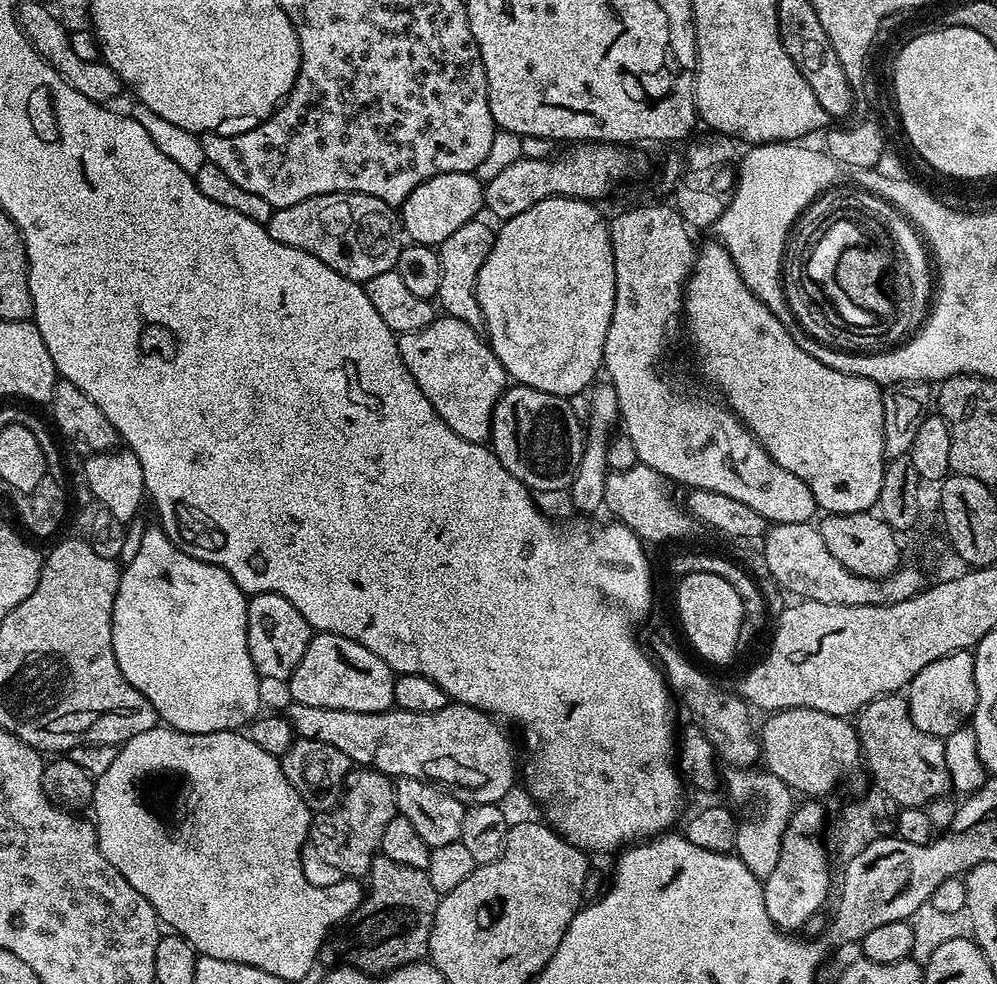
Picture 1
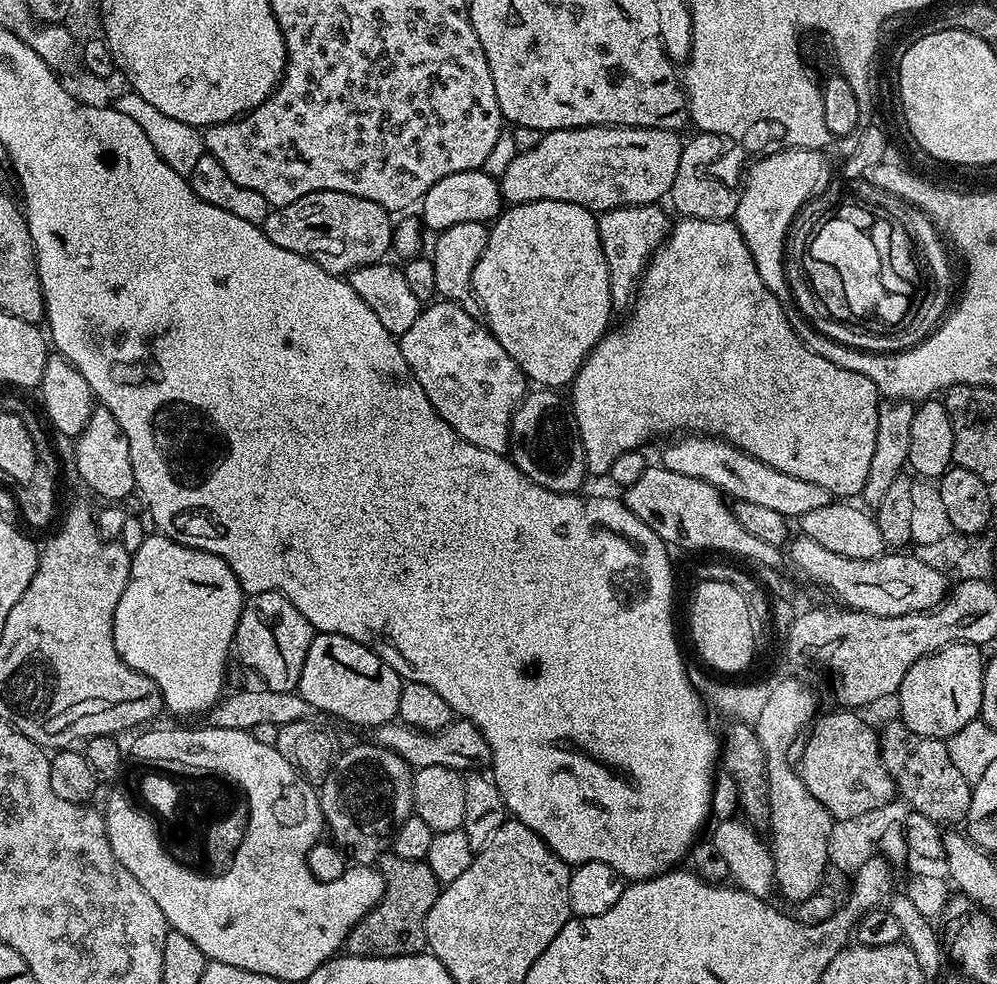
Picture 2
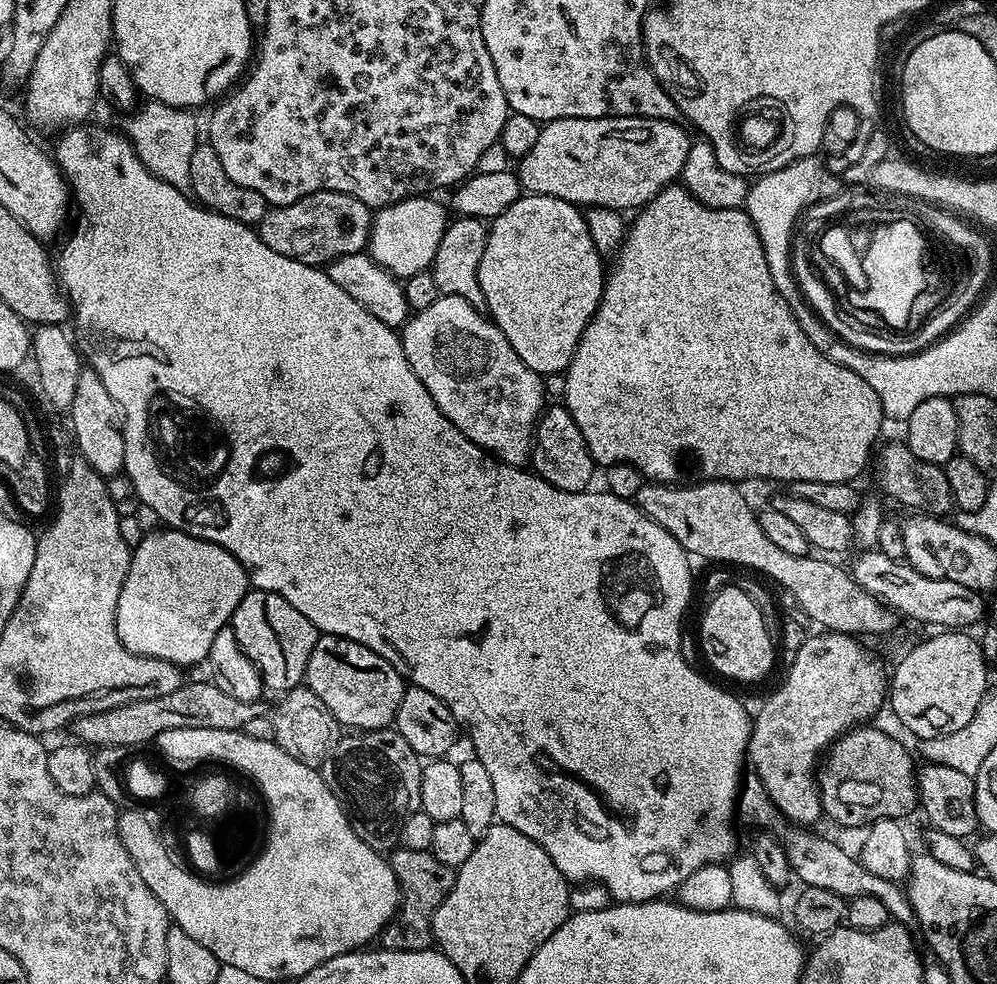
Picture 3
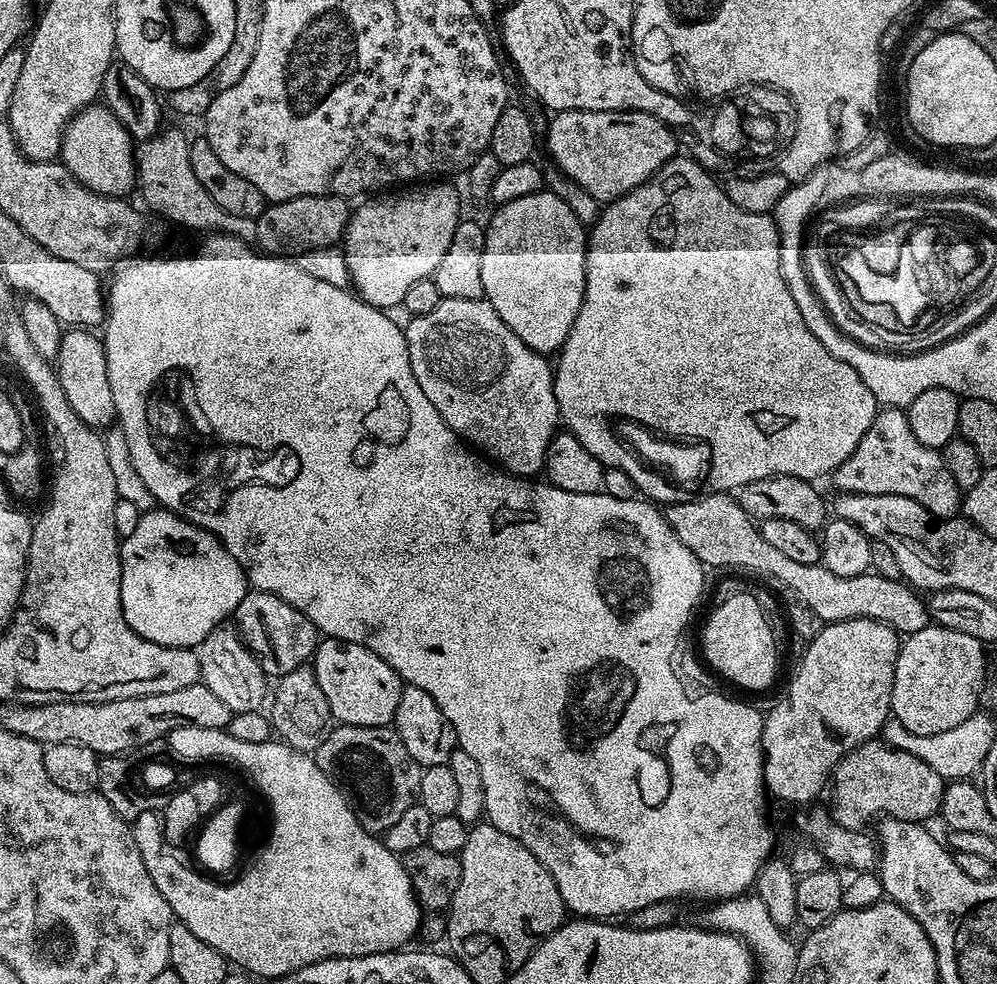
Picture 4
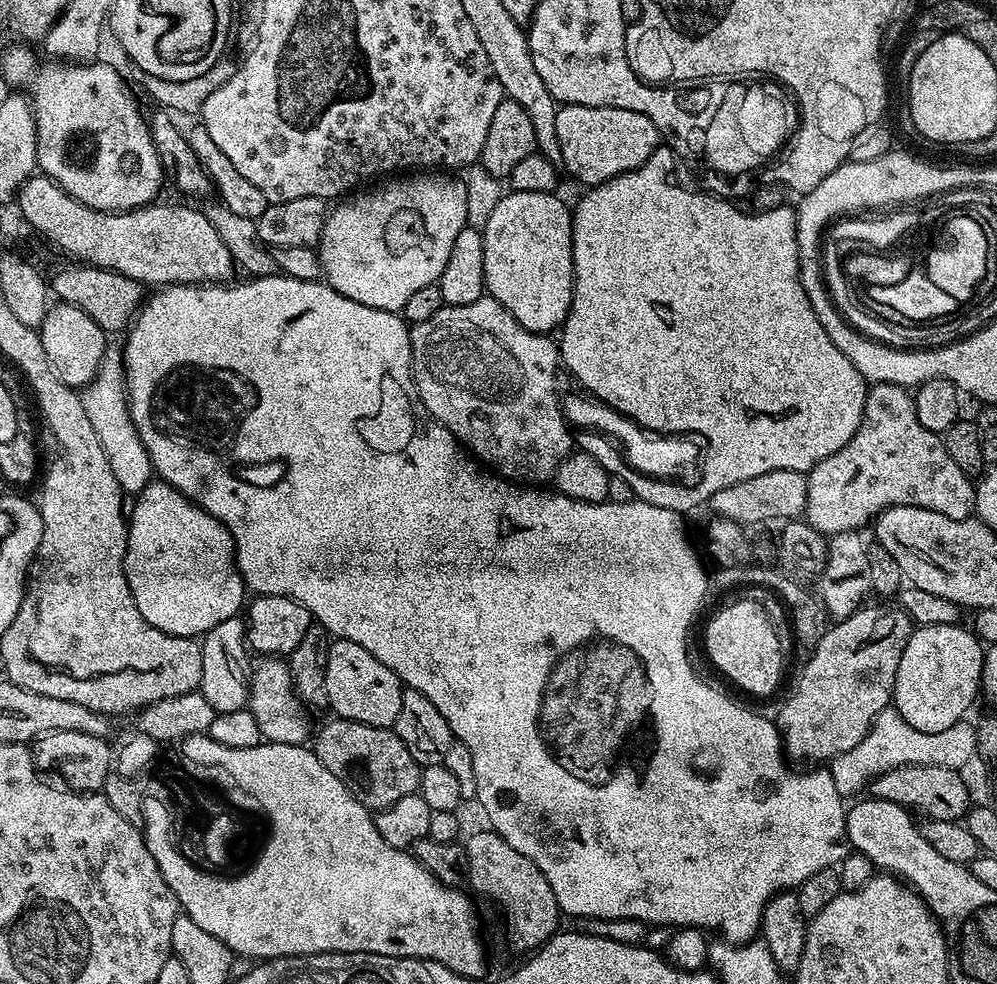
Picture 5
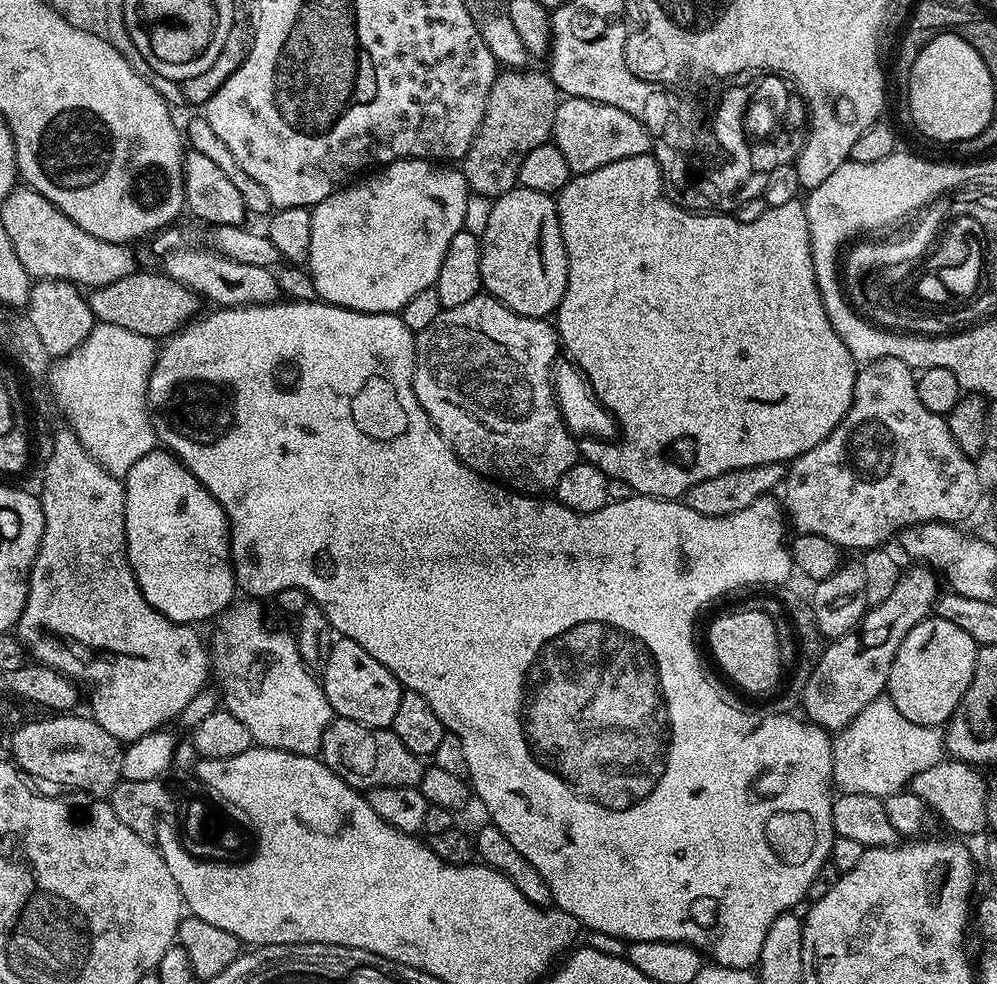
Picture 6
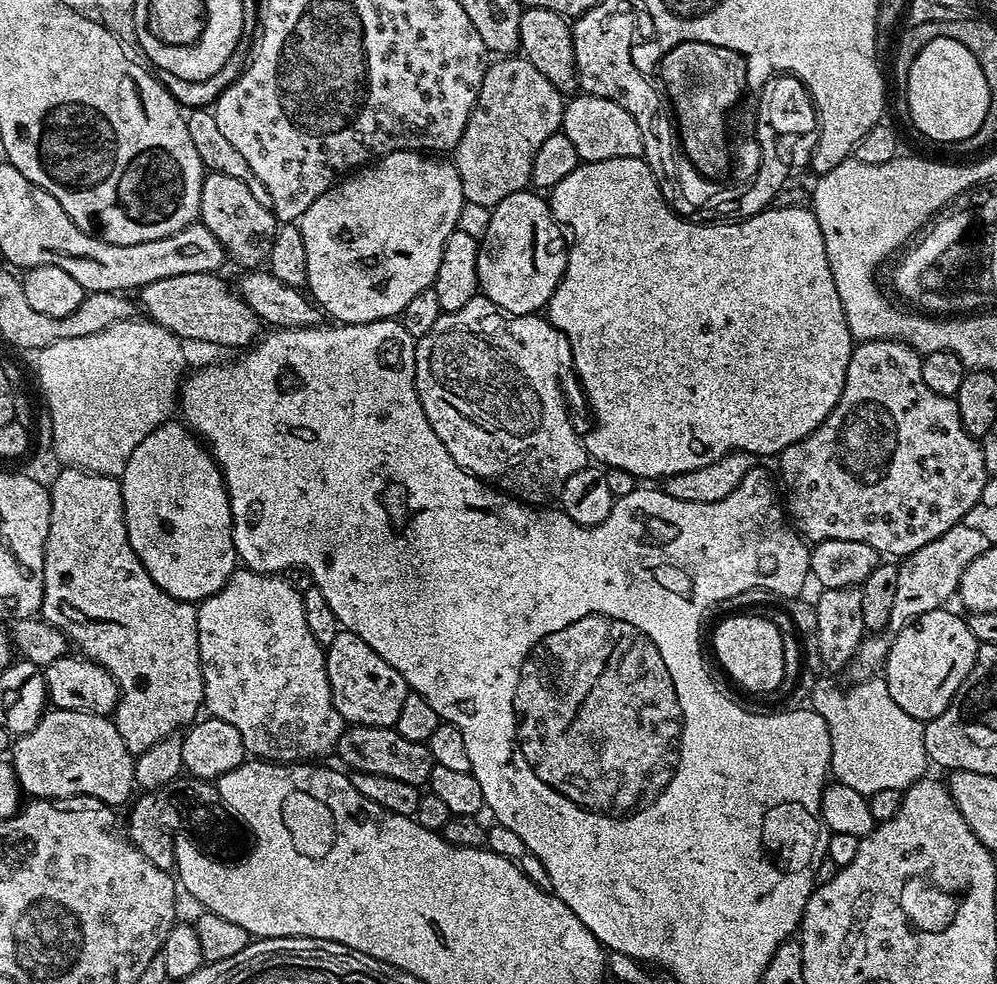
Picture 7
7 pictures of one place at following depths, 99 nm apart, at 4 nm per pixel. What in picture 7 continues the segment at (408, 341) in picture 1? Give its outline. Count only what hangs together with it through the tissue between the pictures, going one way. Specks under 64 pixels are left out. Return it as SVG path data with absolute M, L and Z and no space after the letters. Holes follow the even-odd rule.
M477 294L462 306L462 310L445 312L434 322L434 330L426 334L421 340L416 341L416 393L422 402L422 410L426 410L426 418L430 426L434 426L434 434L442 438L446 450L450 450L450 458L458 462L470 474L474 474L478 479L483 480L497 488L501 492L506 492L518 500L533 506L544 506L555 501L564 489L566 478L578 470L589 467L590 457L584 448L581 433L576 433L576 428L572 425L574 416L567 404L565 404L564 392L560 388L559 368L562 360L562 337L560 331L549 322L547 318L540 314L531 316L511 316L509 312L503 312L490 298L483 294Z

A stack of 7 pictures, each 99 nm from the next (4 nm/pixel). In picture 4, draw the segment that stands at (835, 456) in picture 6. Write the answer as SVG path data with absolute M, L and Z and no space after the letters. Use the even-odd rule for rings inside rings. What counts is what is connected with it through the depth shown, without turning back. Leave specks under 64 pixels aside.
M881 407L870 430L862 434L862 442L858 442L854 454L850 454L850 458L846 458L846 462L842 462L842 466L838 466L835 472L831 473L830 480L837 484L840 492L902 494L906 498L914 498L914 502L918 502L937 520L951 520L959 517L962 512L962 489L956 485L954 478L950 478L950 470L946 470L943 455L937 449L922 446L922 442L914 438L907 411L902 408Z

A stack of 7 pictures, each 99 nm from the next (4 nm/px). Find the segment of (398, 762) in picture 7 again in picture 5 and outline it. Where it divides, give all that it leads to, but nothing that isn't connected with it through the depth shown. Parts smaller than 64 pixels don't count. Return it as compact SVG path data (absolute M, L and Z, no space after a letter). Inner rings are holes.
M332 718L314 736L314 751L322 766L350 790L350 794L369 810L394 806L398 798L413 795L420 787L422 766L414 762L406 742L396 736L392 728L379 728L353 720Z

